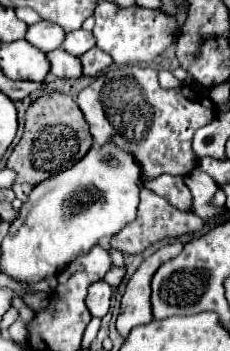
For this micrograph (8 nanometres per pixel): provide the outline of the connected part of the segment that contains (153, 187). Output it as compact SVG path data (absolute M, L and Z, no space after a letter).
M158 175L150 181L144 183L150 191L154 191L160 197L166 197L174 207L178 209L190 209L192 205L192 197L190 197L190 189L184 183L184 177L176 177L176 175Z

